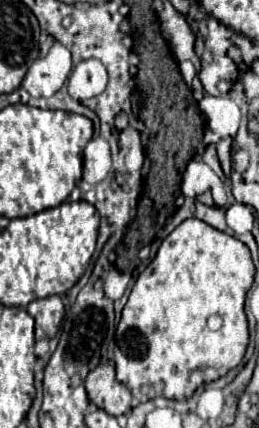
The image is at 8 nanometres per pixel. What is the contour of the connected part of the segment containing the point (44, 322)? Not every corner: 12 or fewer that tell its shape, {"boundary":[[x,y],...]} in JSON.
{"boundary":[[61,297],[27,305],[35,319],[35,339],[55,337],[65,315]]}

